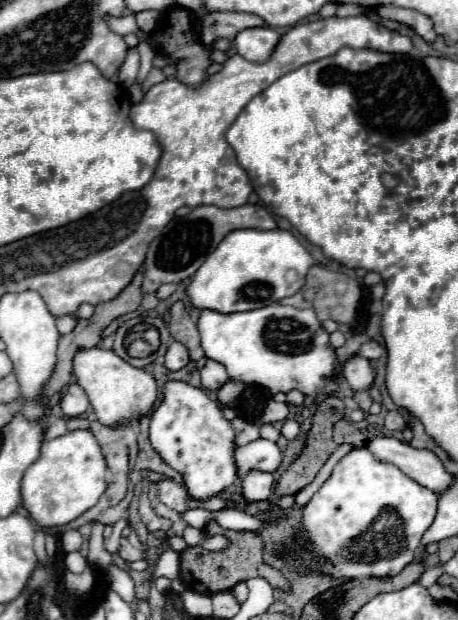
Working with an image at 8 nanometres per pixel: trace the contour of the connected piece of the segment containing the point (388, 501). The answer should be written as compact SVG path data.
M366 447L352 449L328 481L304 505L296 543L308 543L316 569L332 579L384 579L412 563L422 535L436 517L438 495L390 463L378 463Z

